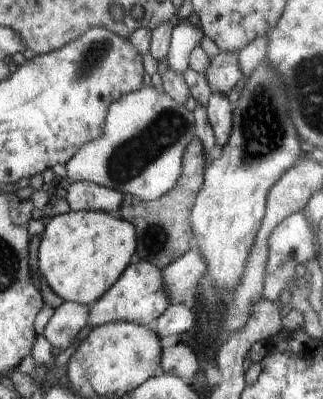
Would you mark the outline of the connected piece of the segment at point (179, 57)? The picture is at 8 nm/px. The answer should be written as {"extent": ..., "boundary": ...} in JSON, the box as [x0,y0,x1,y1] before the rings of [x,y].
{"extent":[166,20,203,74],"boundary":[[[188,20],[178,22],[172,27],[169,47],[166,53],[168,70],[183,74],[189,68],[190,51],[199,46],[203,34],[199,26],[194,26]]]}

